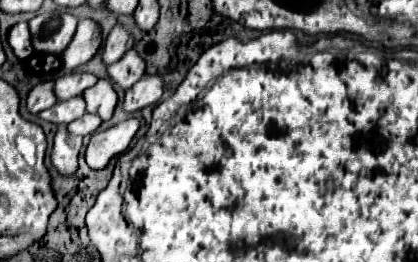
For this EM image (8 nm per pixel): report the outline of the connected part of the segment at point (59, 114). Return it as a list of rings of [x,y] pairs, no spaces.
[[[81,96],[65,100],[65,102],[57,102],[55,106],[51,106],[45,112],[39,112],[41,120],[53,122],[53,124],[69,124],[77,118],[81,118],[85,114],[85,102]]]

